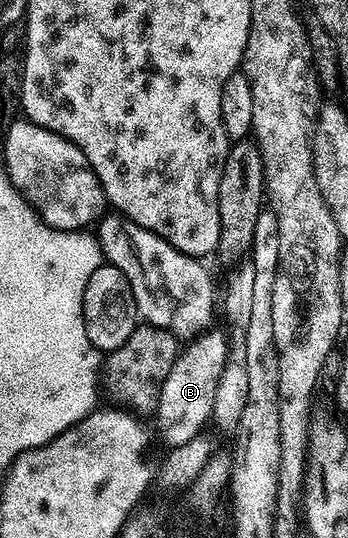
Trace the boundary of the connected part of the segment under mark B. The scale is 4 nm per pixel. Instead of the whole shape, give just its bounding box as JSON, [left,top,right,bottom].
[154,332,228,446]

